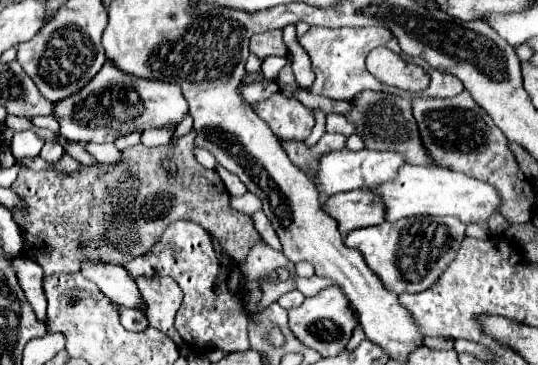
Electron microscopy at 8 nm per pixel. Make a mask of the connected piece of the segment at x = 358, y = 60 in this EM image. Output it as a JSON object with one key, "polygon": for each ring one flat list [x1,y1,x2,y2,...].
{"polygon":[[312,26,304,36,298,36,300,46,308,52,310,60,312,60,312,68,316,74,314,84,308,88,308,92,314,94,322,94,328,96,332,100,354,100,356,94,364,92,364,90,376,90,376,92,386,92,386,94,396,94,400,98,410,98,412,94,408,92,400,92,396,88,388,88,386,84,380,84,368,70,366,70,366,56,370,50,374,50,376,46,386,46,392,52,404,56,404,60,408,60,410,56,404,54,396,42,396,38,380,26,368,26,368,28,316,28]]}

